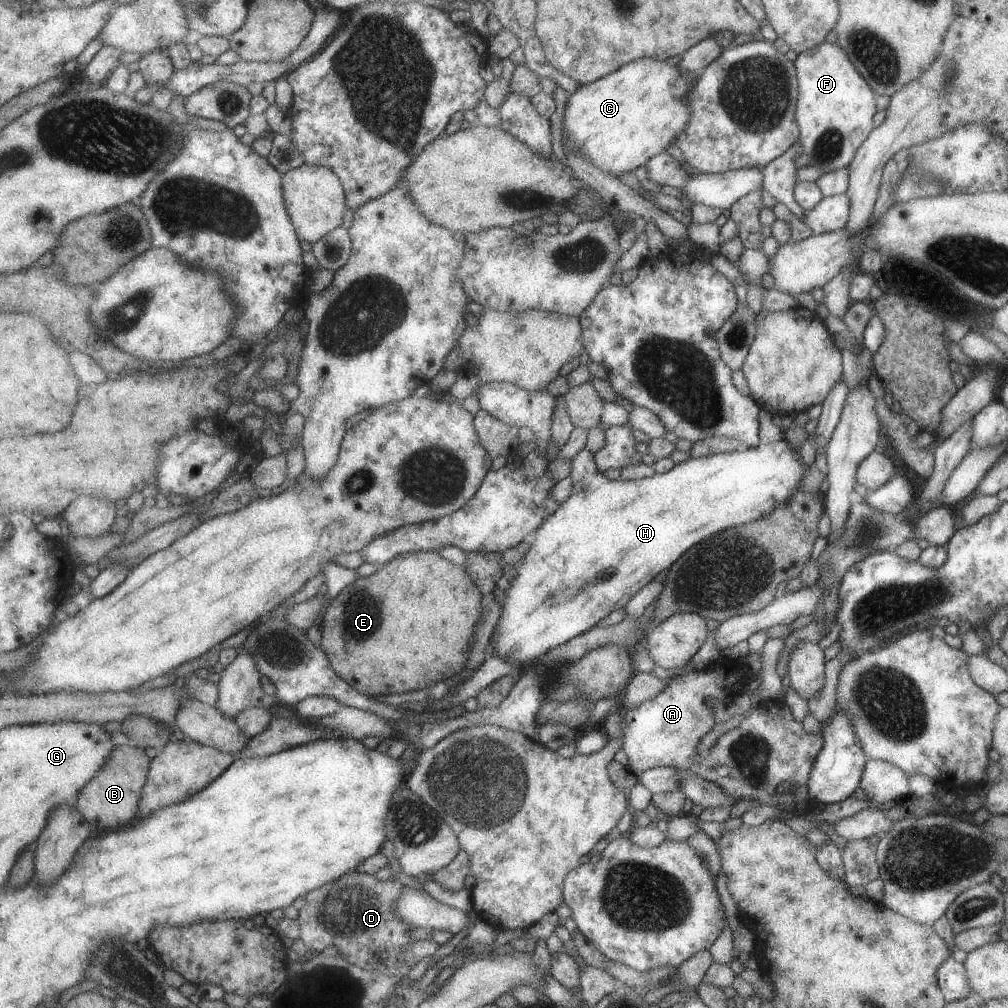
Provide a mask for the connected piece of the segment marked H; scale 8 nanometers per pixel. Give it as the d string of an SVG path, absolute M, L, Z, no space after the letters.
M786 438L756 447L691 458L675 464L668 472L655 472L654 476L640 480L610 480L594 462L594 453L587 449L574 460L576 492L536 532L524 564L516 567L518 576L510 581L494 644L495 652L514 664L535 664L554 648L586 634L612 610L628 604L640 588L662 570L669 569L684 552L702 540L728 528L764 518L786 504L800 491L809 467Z

